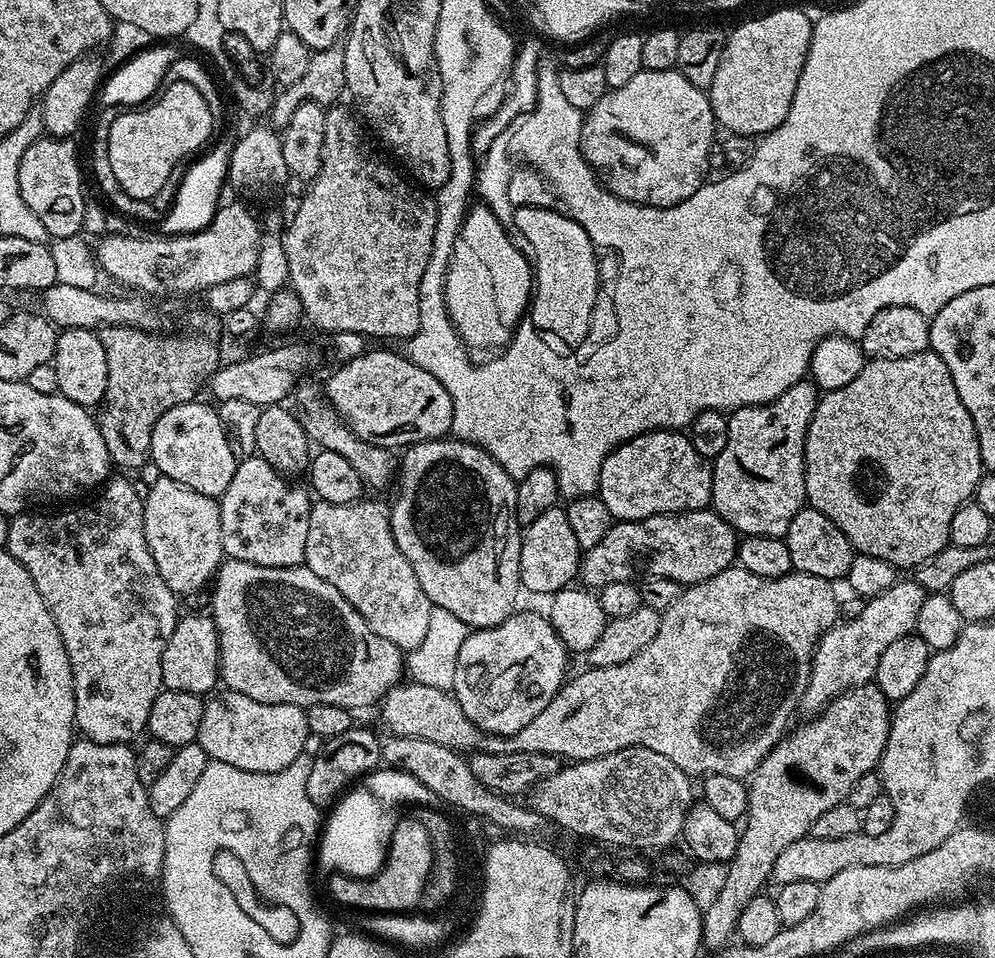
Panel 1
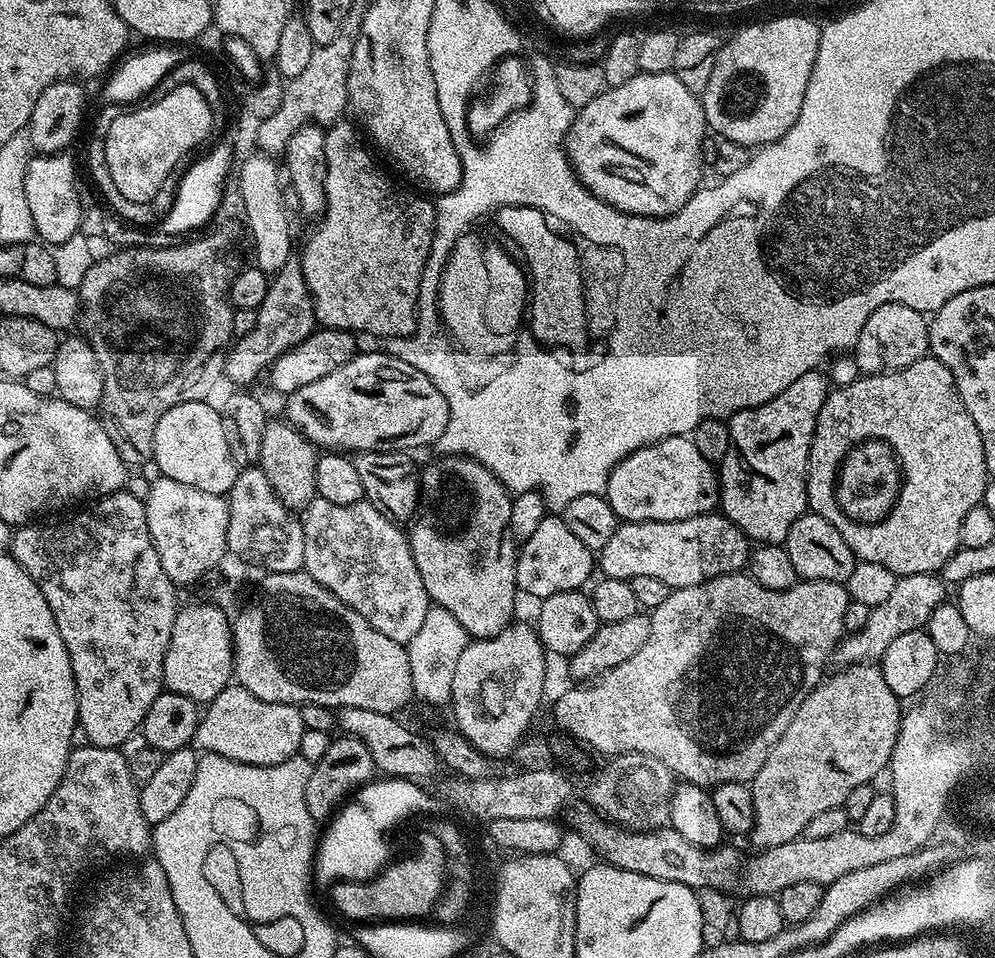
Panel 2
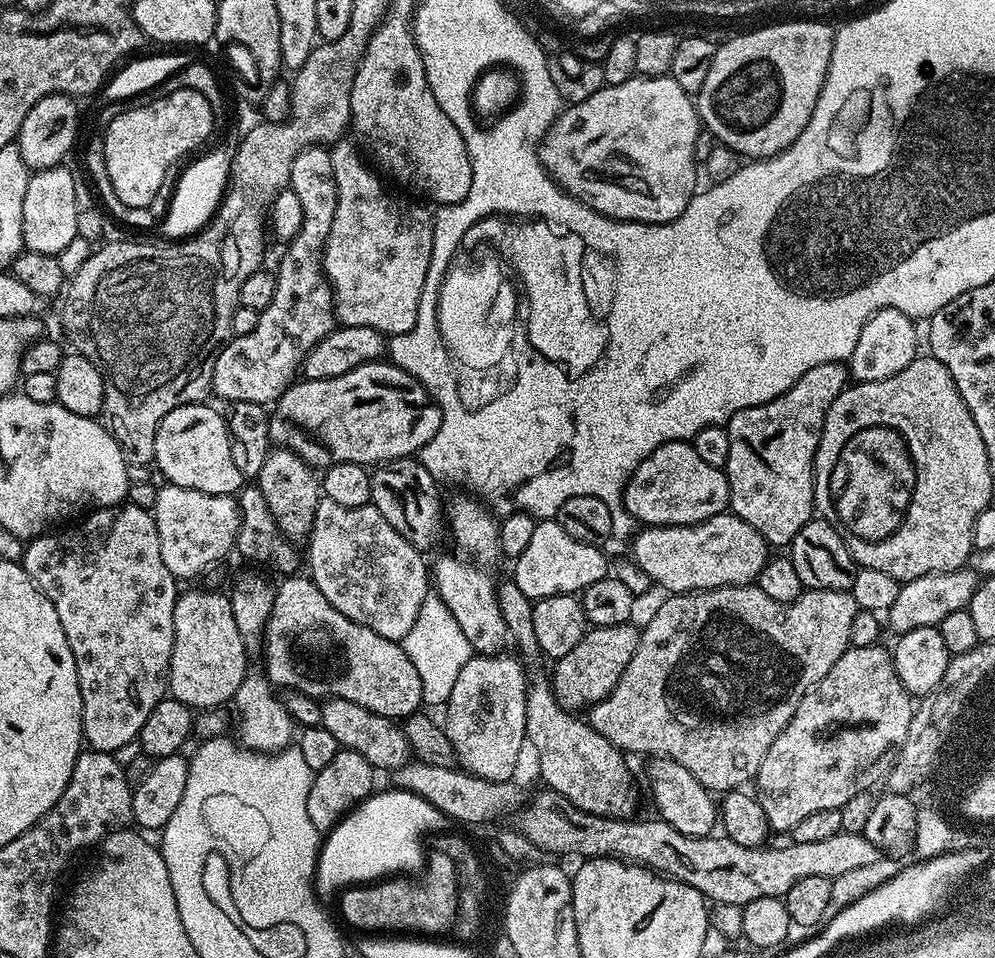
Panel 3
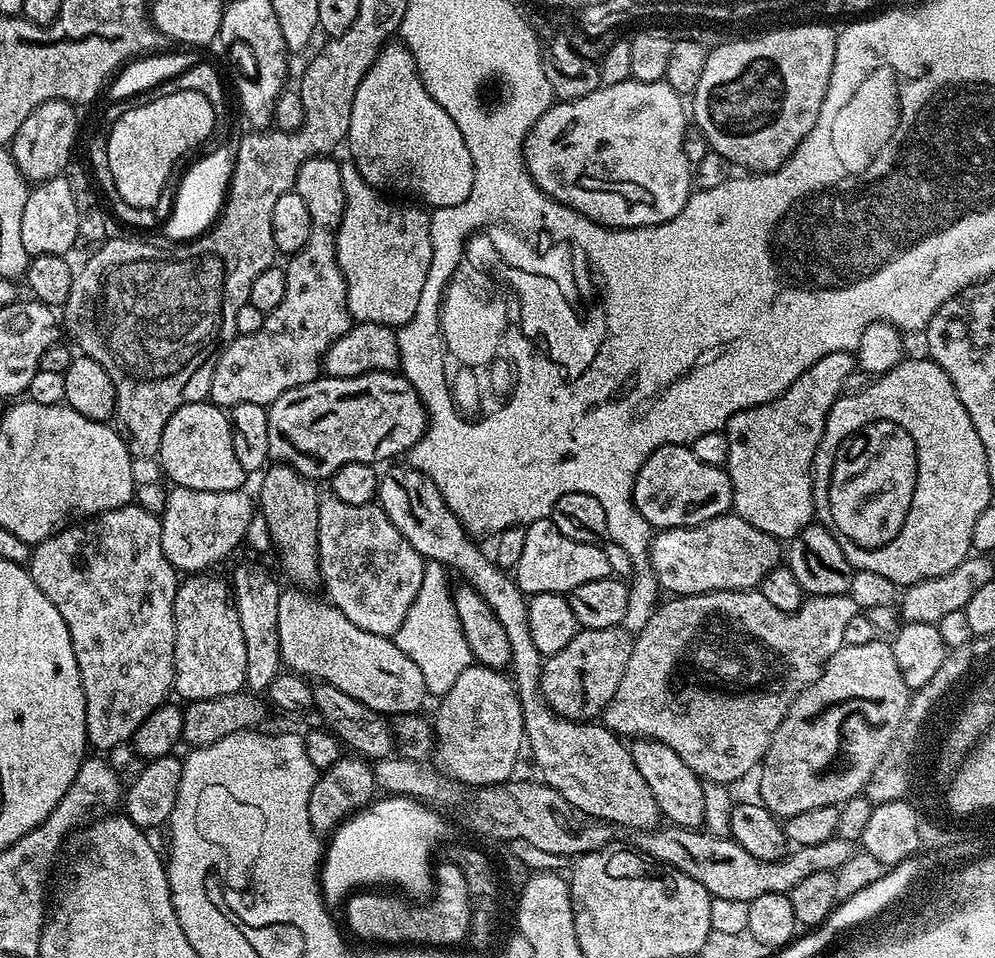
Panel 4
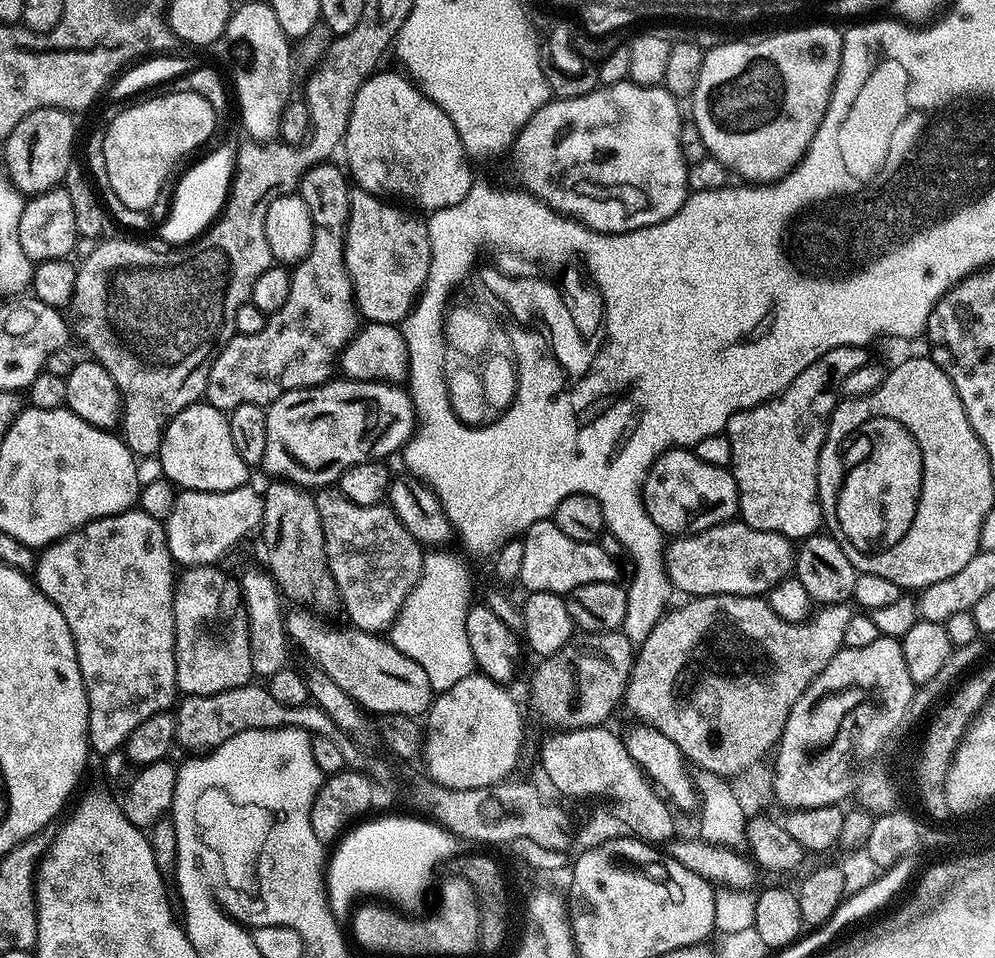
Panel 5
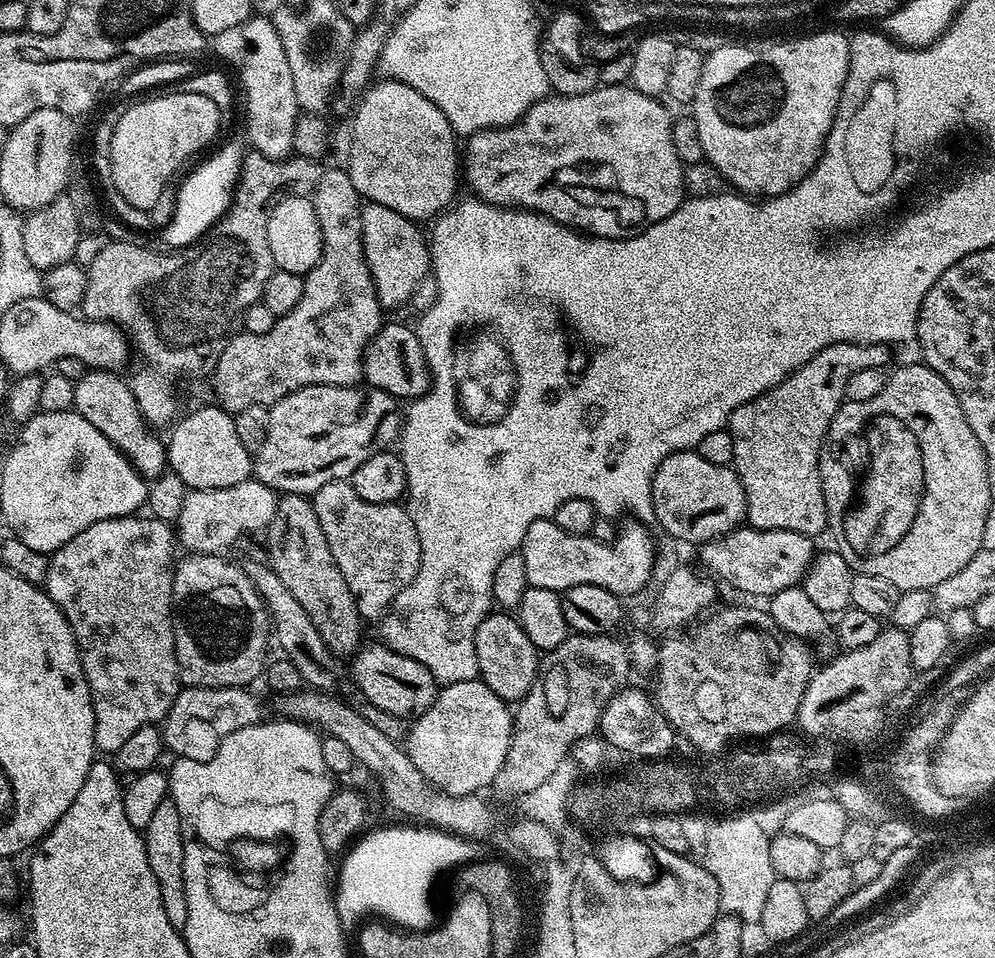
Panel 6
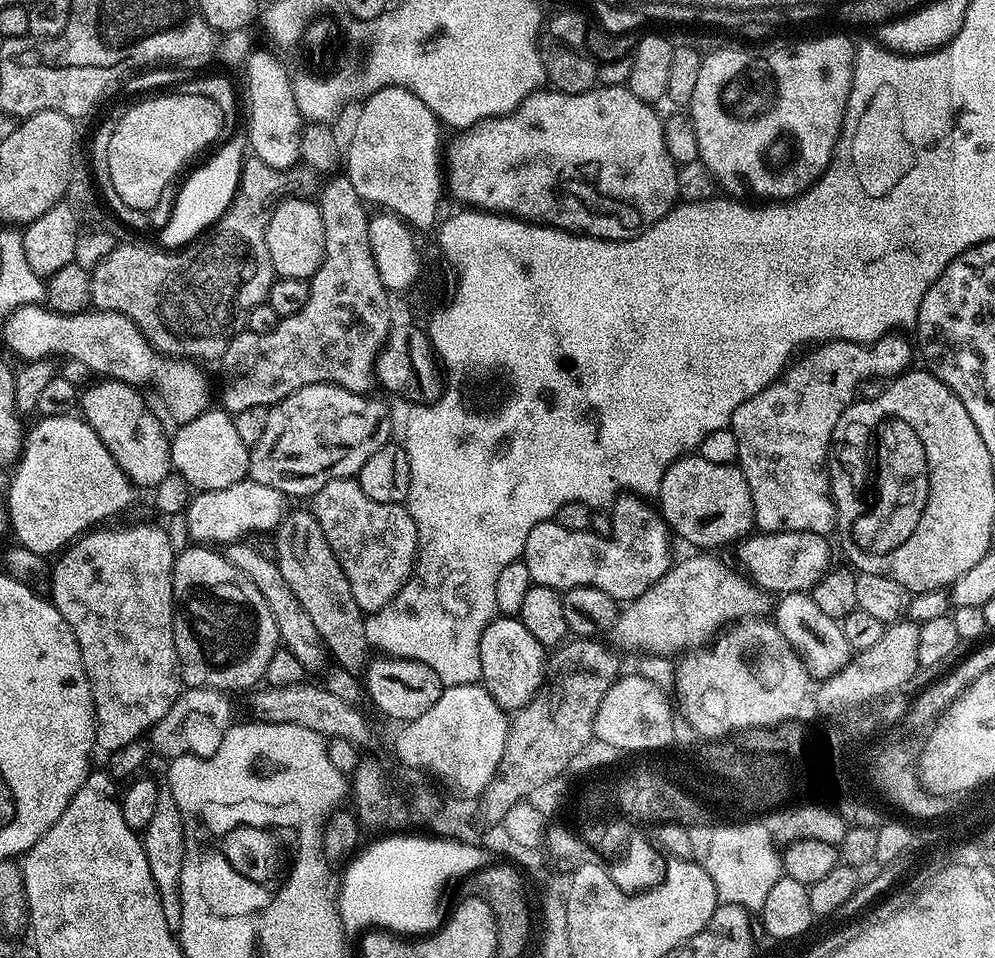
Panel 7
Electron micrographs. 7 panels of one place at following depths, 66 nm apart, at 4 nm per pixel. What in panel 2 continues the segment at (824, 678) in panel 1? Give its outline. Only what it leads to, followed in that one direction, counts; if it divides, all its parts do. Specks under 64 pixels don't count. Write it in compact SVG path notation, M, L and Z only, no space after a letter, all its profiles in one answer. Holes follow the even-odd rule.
M919 572L913 576L902 576L897 579L894 591L882 606L872 609L870 618L862 630L845 635L844 639L836 645L834 660L837 665L847 666L849 664L866 664L879 661L884 655L886 646L894 642L901 634L906 634L915 628L924 628L927 625L930 614L939 604L945 603L946 585L939 575L931 572Z

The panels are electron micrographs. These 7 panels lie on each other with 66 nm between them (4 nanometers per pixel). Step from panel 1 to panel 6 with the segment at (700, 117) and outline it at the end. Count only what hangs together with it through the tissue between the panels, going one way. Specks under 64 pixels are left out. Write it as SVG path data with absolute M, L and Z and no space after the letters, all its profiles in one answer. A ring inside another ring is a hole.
M610 84L598 86L590 94L577 96L558 96L549 94L543 100L537 101L526 110L524 116L507 128L485 128L482 132L475 132L467 137L462 148L462 180L472 187L471 195L477 200L484 200L488 204L497 204L499 208L518 208L530 212L538 212L548 216L554 222L564 224L568 228L575 228L581 234L601 236L607 240L626 240L644 228L649 228L654 222L662 222L679 204L684 203L686 193L684 190L685 165L678 158L672 141L673 117L668 116L666 109L660 105L661 101L655 96L647 96L630 86L623 84Z

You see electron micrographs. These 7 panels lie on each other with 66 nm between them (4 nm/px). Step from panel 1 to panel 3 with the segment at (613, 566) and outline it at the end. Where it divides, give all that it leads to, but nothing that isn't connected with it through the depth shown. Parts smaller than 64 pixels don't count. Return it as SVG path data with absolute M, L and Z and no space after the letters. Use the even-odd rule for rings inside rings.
M725 510L716 516L706 518L700 524L679 524L669 528L659 526L644 526L631 537L632 552L630 559L646 574L653 585L665 588L665 593L679 594L681 592L695 592L705 588L722 588L725 584L752 584L762 566L770 559L770 546L750 526L750 522L742 522L742 518L732 515Z

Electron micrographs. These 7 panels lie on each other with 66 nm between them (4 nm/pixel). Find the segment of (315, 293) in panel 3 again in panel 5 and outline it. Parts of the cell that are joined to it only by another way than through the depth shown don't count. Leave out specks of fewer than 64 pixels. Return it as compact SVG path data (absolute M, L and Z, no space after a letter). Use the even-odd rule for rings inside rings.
M332 162L317 164L304 175L300 183L298 195L310 210L314 226L314 242L310 246L310 254L306 254L306 258L291 269L290 298L286 300L286 306L271 313L266 326L262 326L258 334L233 336L229 344L217 354L216 359L207 365L204 396L207 403L214 405L222 413L227 414L243 404L267 406L275 402L284 392L327 384L337 371L340 353L354 339L361 327L362 317L356 304L356 291L352 288L352 276L348 272L346 255L348 219L352 213L350 210L352 192L345 169L335 168L334 165Z

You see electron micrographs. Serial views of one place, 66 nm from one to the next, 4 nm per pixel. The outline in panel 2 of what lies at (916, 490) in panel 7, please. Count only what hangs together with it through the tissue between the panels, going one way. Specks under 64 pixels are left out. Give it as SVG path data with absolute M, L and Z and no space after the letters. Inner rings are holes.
M868 444L856 450L850 458L864 462L864 474L860 474L862 470L858 470L856 466L856 470L848 470L844 478L836 478L836 486L832 486L834 506L844 516L846 522L862 528L876 528L882 522L886 522L902 502L902 494L908 484L906 466L902 458L894 462L890 452L882 444Z

